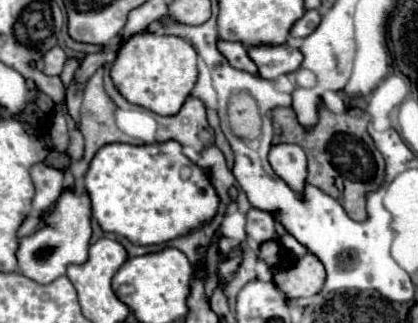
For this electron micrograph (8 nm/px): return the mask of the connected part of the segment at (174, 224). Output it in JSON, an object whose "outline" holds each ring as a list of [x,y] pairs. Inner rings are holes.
{"outline":[[[177,141],[103,145],[89,163],[85,189],[101,229],[127,237],[135,245],[155,245],[185,235],[209,221],[219,205],[207,173],[181,153]]]}

